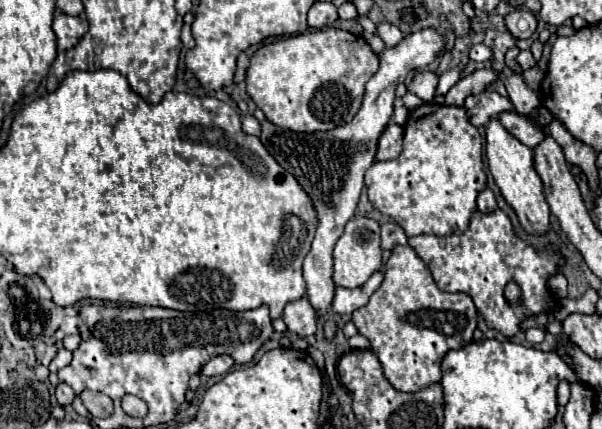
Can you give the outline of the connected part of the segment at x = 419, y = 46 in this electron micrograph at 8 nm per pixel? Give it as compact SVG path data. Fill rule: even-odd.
M360 16L358 22L364 28L362 36L366 38L366 42L372 46L374 52L380 54L380 70L368 80L362 108L348 124L338 126L336 130L328 130L328 132L298 134L298 132L274 126L262 116L260 110L254 112L254 116L260 120L260 126L262 126L260 140L264 142L266 150L272 154L272 158L276 158L280 166L284 166L284 170L288 170L300 182L300 186L308 192L318 212L320 224L316 230L316 238L312 242L312 250L304 258L304 280L308 286L306 296L318 312L328 310L332 304L334 290L336 290L332 282L332 250L340 234L344 232L346 222L352 218L358 206L358 198L364 188L364 172L374 164L378 138L392 116L394 90L398 82L404 82L410 70L416 70L420 66L426 68L442 52L442 46L444 46L444 36L428 28L428 30L420 30L416 34L406 36L394 48L386 48L384 42L376 34L376 26L366 16Z

